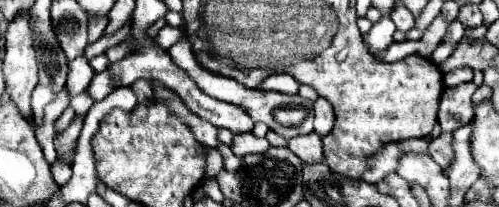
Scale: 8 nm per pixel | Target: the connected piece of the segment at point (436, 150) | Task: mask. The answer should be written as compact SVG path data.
M452 132L440 134L438 138L434 138L428 146L428 154L442 166L448 168L452 164L454 158L454 150L452 150Z

